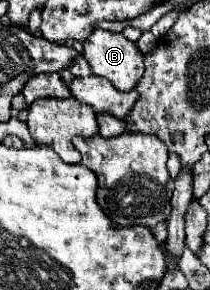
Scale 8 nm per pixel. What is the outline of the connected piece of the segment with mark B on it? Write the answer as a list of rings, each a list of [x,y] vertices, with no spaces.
[[[94,30],[94,34],[90,34],[90,38],[84,42],[84,52],[82,56],[88,60],[88,64],[92,66],[92,72],[96,76],[104,76],[110,82],[114,82],[114,86],[122,92],[128,92],[132,88],[136,88],[138,80],[144,74],[144,56],[138,50],[136,42],[128,40],[122,32],[110,32],[110,30]]]

